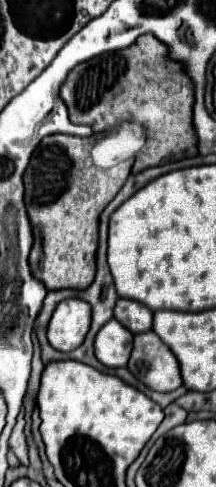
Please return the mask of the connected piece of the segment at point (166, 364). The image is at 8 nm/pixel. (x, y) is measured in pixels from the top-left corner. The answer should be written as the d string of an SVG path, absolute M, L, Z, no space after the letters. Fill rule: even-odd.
M154 331L134 335L134 351L128 369L152 391L168 393L182 385L180 365L174 353L156 337Z

